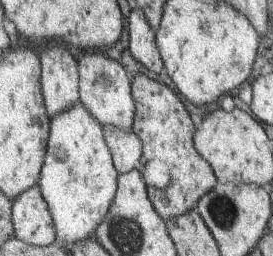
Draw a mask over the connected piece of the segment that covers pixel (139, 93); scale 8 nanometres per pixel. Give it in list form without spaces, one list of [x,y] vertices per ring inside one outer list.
[[[145,73],[134,76],[132,94],[136,99],[133,128],[144,145],[140,170],[143,171],[142,167],[151,160],[159,159],[168,162],[172,173],[171,183],[165,189],[148,185],[149,199],[165,221],[197,209],[200,199],[218,184],[218,177],[210,161],[196,148],[194,138],[197,127],[185,103],[171,87],[151,79]]]

